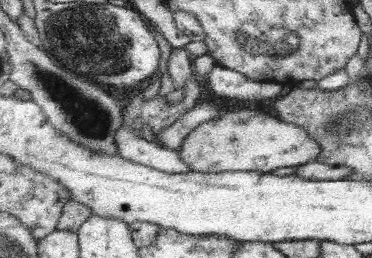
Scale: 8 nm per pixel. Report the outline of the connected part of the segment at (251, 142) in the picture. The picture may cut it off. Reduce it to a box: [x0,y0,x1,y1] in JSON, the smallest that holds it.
[179,107,321,172]

